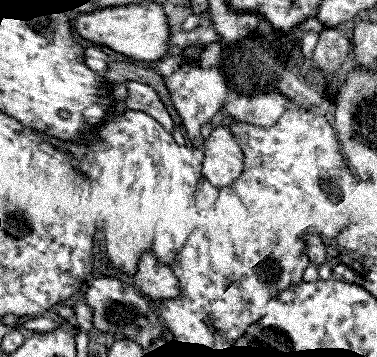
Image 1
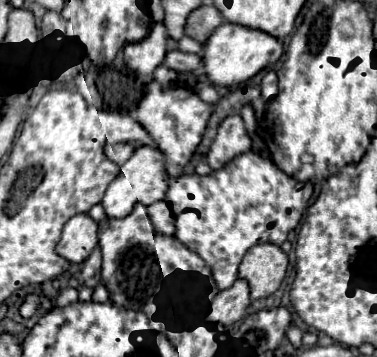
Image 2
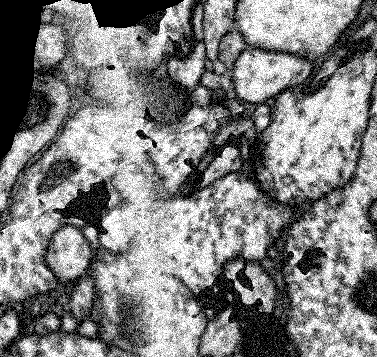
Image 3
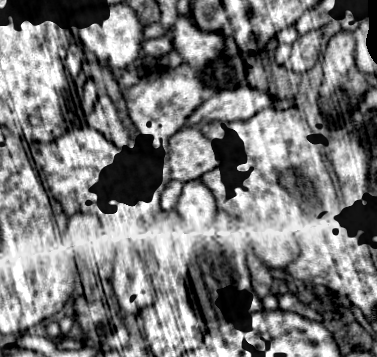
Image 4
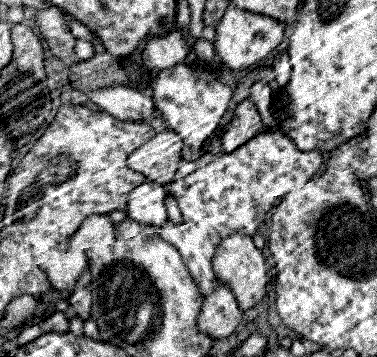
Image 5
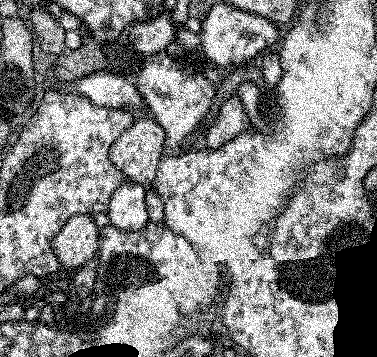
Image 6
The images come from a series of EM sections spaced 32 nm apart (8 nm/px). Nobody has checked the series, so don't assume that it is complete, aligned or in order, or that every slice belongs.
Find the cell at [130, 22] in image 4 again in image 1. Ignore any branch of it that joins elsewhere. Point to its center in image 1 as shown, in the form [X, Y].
[136, 31]

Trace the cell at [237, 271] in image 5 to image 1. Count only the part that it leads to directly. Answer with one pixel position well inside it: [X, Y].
[129, 233]

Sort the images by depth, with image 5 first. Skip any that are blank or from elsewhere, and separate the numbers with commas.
5, 6, 4, 2, 3, 1

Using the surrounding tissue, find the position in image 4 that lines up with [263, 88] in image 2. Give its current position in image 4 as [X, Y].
[80, 62]

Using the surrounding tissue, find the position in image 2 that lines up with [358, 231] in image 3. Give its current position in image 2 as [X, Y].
[366, 207]

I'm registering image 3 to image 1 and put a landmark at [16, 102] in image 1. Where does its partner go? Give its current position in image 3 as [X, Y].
[326, 173]

